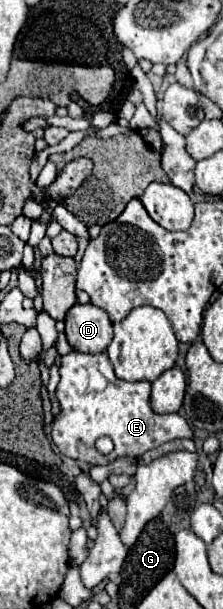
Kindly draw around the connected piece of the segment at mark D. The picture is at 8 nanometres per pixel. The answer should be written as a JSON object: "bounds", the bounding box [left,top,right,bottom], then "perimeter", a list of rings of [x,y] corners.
{"bounds":[65,303,113,353],"perimeter":[[[75,303],[67,311],[65,335],[69,345],[81,353],[101,353],[113,339],[113,325],[107,313],[95,305]]]}

